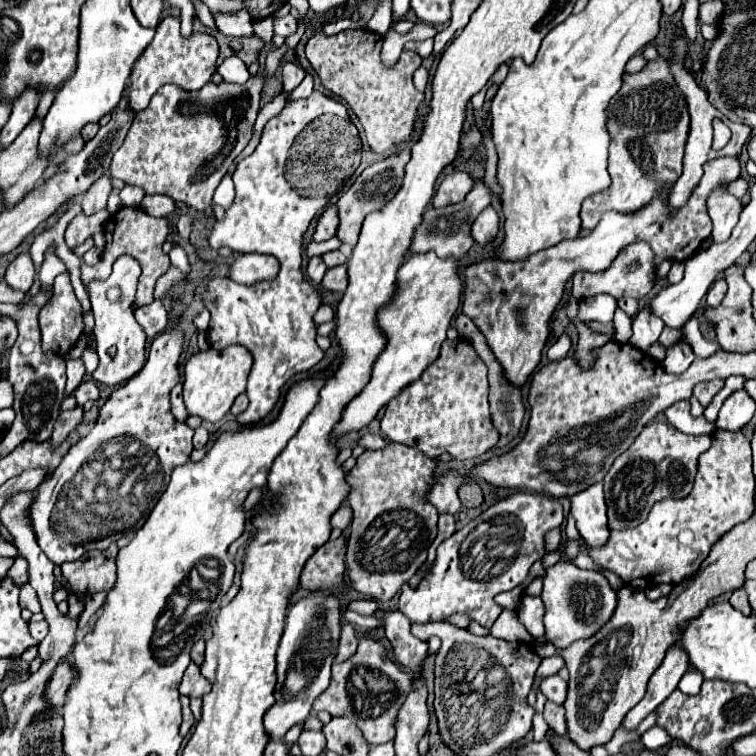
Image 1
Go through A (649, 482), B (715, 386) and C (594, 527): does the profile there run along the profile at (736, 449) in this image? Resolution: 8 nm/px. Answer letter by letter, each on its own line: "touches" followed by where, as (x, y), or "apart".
A: touches (671, 497)
B: apart
C: touches (596, 547)

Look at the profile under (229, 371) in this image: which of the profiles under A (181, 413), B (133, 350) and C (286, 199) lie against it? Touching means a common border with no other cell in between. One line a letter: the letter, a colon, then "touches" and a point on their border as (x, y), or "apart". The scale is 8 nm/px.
A: touches (183, 400)
B: apart
C: touches (247, 349)

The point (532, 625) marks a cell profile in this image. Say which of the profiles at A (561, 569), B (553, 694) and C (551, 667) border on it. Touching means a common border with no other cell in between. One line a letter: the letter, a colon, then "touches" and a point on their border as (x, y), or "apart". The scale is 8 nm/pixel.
A: touches (544, 615)
B: apart
C: apart

